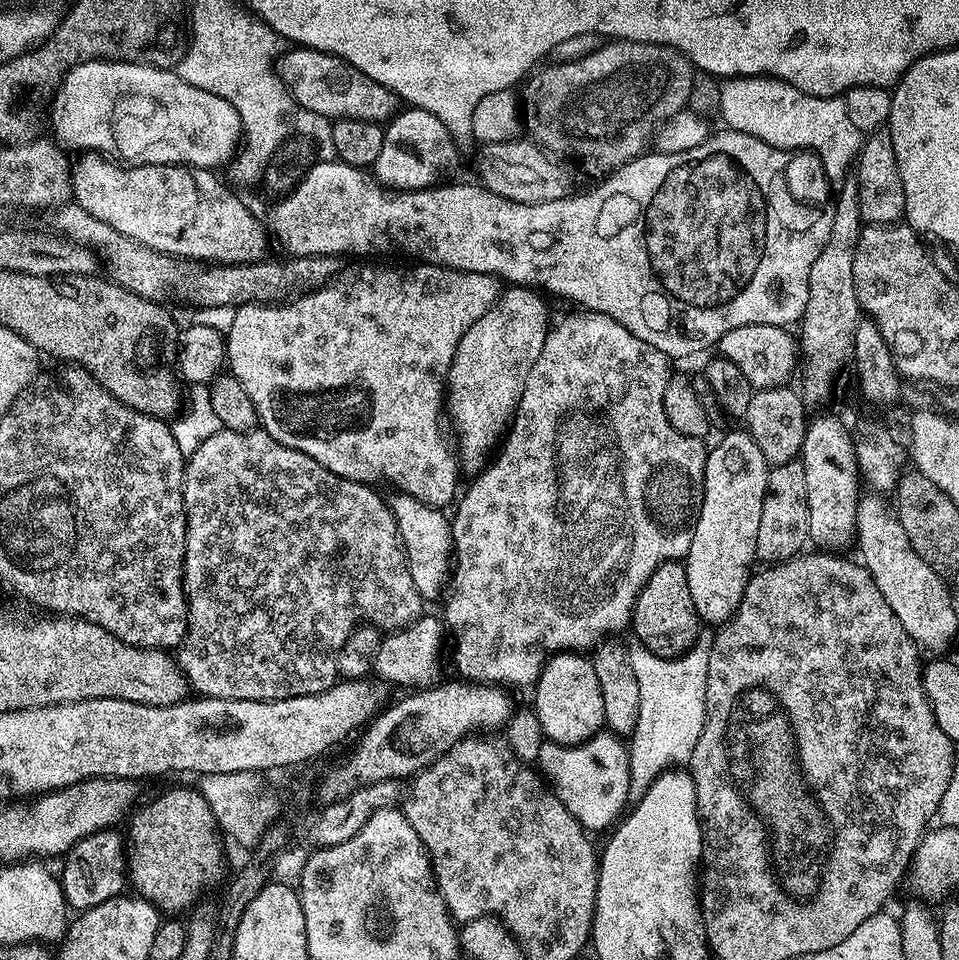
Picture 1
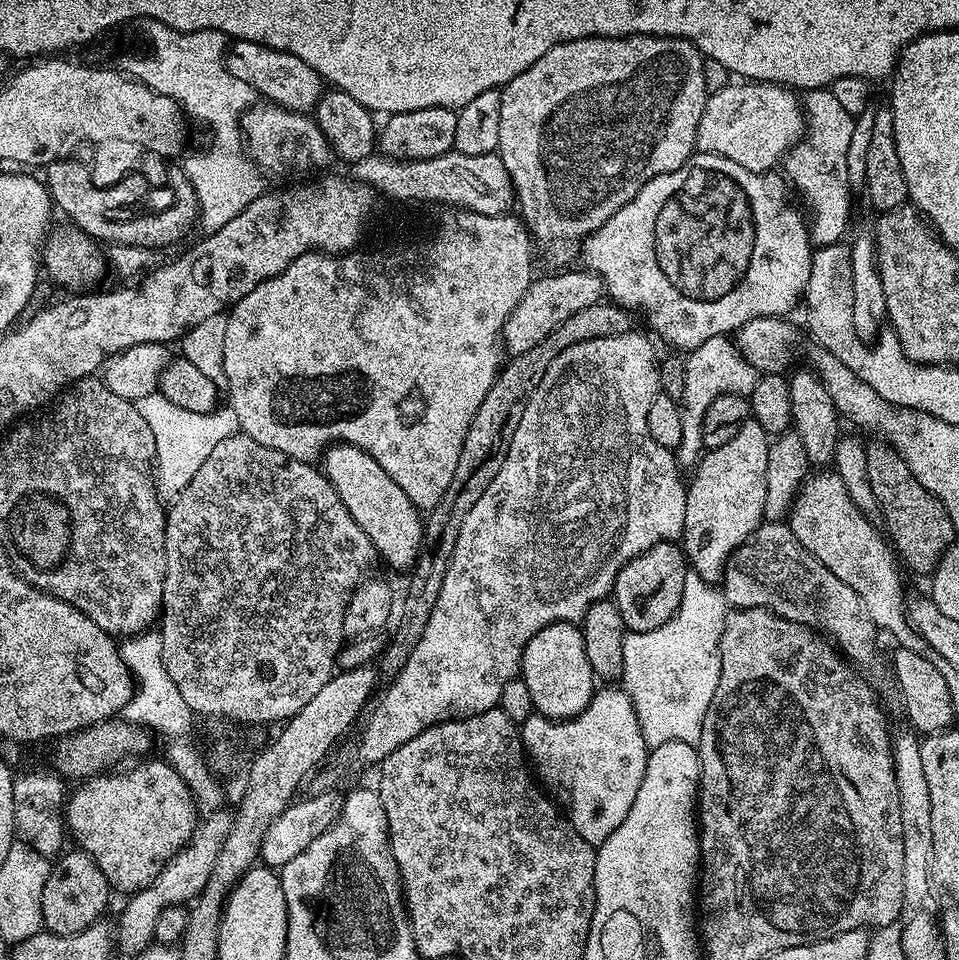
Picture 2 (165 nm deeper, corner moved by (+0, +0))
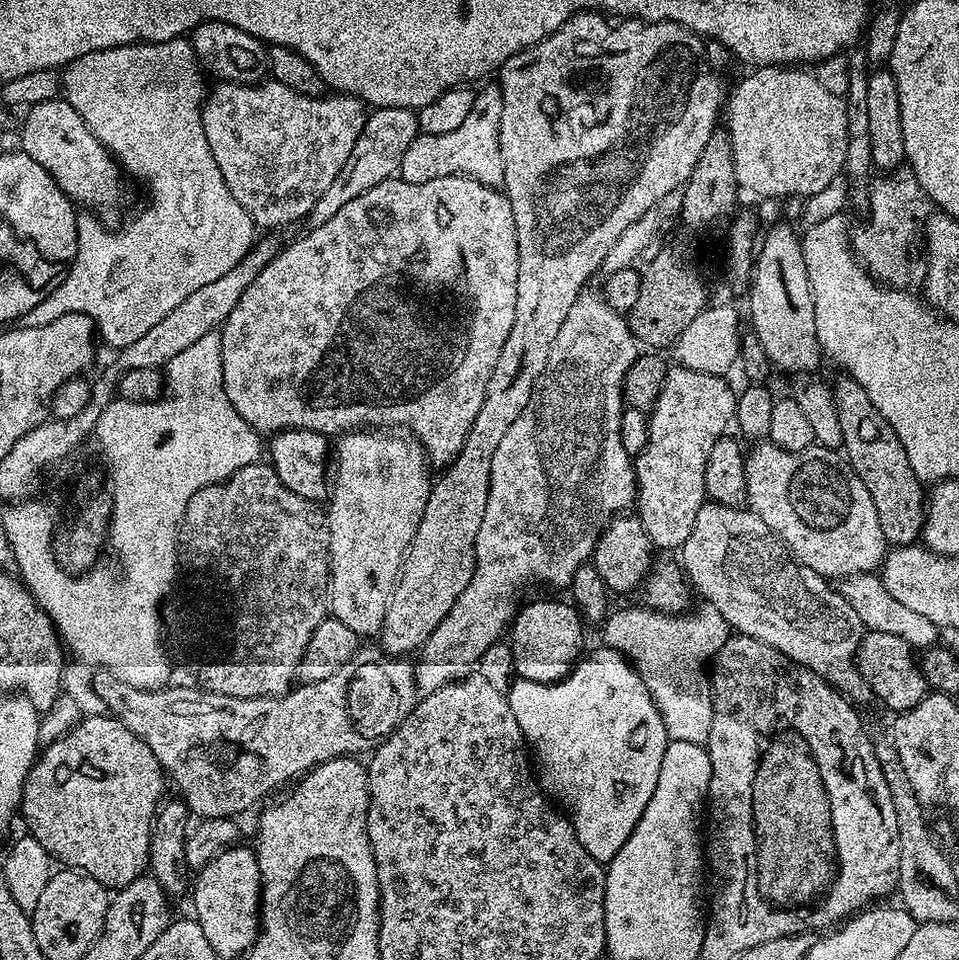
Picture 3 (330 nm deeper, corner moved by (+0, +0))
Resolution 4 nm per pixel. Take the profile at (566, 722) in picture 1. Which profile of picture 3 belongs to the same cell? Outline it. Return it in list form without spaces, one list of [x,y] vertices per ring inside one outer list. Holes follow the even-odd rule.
[[[536,600],[517,611],[510,625],[510,643],[514,654],[514,666],[516,676],[530,682],[542,682],[543,684],[555,684],[563,680],[581,659],[580,647],[584,644],[584,628],[582,617],[571,603],[559,604],[556,600]]]

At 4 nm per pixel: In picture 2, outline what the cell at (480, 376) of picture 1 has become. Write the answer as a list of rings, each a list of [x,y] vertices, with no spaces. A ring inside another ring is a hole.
[[[560,270],[556,276],[544,276],[533,279],[532,285],[522,294],[518,306],[510,314],[510,318],[504,327],[502,344],[512,356],[522,354],[530,350],[530,346],[538,346],[554,326],[562,326],[570,314],[578,314],[586,306],[594,306],[605,299],[606,293],[602,278],[596,273],[587,270],[580,272],[568,272],[572,270]]]

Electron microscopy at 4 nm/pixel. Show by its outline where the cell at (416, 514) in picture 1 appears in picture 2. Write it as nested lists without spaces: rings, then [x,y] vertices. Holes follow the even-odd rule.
[[[333,444],[324,449],[322,453],[322,471],[334,490],[342,498],[346,510],[350,510],[350,516],[370,538],[370,542],[376,547],[379,559],[385,560],[392,568],[411,569],[420,555],[424,543],[424,520],[421,509],[406,498],[406,490],[378,466],[366,450],[362,450],[353,444]]]

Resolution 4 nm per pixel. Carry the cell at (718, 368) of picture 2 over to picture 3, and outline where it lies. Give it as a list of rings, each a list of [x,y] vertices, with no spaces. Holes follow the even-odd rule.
[[[679,366],[667,369],[664,385],[650,409],[646,420],[646,439],[634,460],[636,469],[636,498],[634,512],[646,530],[653,549],[678,550],[694,528],[698,510],[706,503],[706,462],[714,442],[725,435],[724,427],[733,423],[736,415],[737,393],[724,376],[711,376],[698,370]]]

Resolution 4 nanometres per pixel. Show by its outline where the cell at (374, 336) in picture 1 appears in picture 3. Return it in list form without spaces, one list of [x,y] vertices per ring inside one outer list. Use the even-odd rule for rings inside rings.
[[[443,176],[442,178],[434,178],[430,182],[418,182],[417,184],[393,178],[386,182],[378,182],[378,186],[374,186],[374,190],[366,190],[366,194],[358,194],[358,198],[354,198],[354,202],[346,202],[346,206],[342,206],[342,210],[338,210],[338,214],[334,214],[334,218],[330,218],[330,222],[322,222],[322,226],[317,228],[309,227],[307,231],[308,233],[305,236],[298,237],[289,248],[284,246],[279,249],[277,255],[262,269],[254,282],[246,287],[241,300],[234,306],[233,312],[226,317],[222,327],[219,329],[220,341],[222,342],[222,378],[224,379],[226,398],[230,398],[234,410],[238,410],[238,414],[242,414],[245,422],[255,432],[261,434],[285,432],[288,428],[305,428],[306,430],[314,430],[325,434],[333,434],[332,432],[340,434],[349,427],[348,420],[365,420],[368,423],[365,425],[375,426],[380,430],[392,430],[395,429],[395,424],[405,424],[409,428],[407,431],[415,439],[419,440],[429,465],[436,466],[436,464],[440,464],[439,466],[447,466],[451,464],[452,459],[462,450],[466,434],[482,406],[482,398],[486,394],[486,382],[490,382],[494,362],[498,362],[498,354],[502,354],[502,346],[510,334],[510,326],[514,318],[516,283],[518,282],[518,246],[516,245],[514,214],[510,210],[508,197],[504,195],[503,191],[486,186],[477,180],[472,180],[469,176]]]

